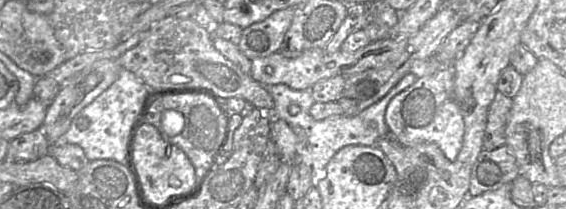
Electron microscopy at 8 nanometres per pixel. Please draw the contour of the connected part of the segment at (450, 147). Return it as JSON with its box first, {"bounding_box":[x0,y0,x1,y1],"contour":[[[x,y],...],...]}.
{"bounding_box":[385,65,465,161],"contour":[[[452,65],[418,77],[411,86],[398,93],[386,108],[385,121],[390,136],[406,146],[434,143],[448,160],[455,161],[463,145],[465,125],[461,110],[452,96],[453,87]]]}

